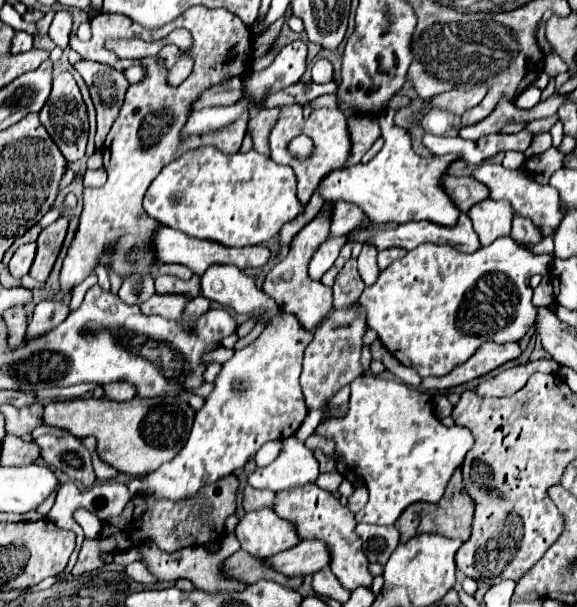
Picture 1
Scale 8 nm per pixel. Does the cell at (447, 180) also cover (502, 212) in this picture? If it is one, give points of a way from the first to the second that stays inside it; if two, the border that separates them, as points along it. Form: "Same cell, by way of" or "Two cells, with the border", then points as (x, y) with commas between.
Two cells, with the border (467, 212), (474, 205), (476, 205), (476, 203), (480, 203), (480, 201), (485, 201), (489, 198)

